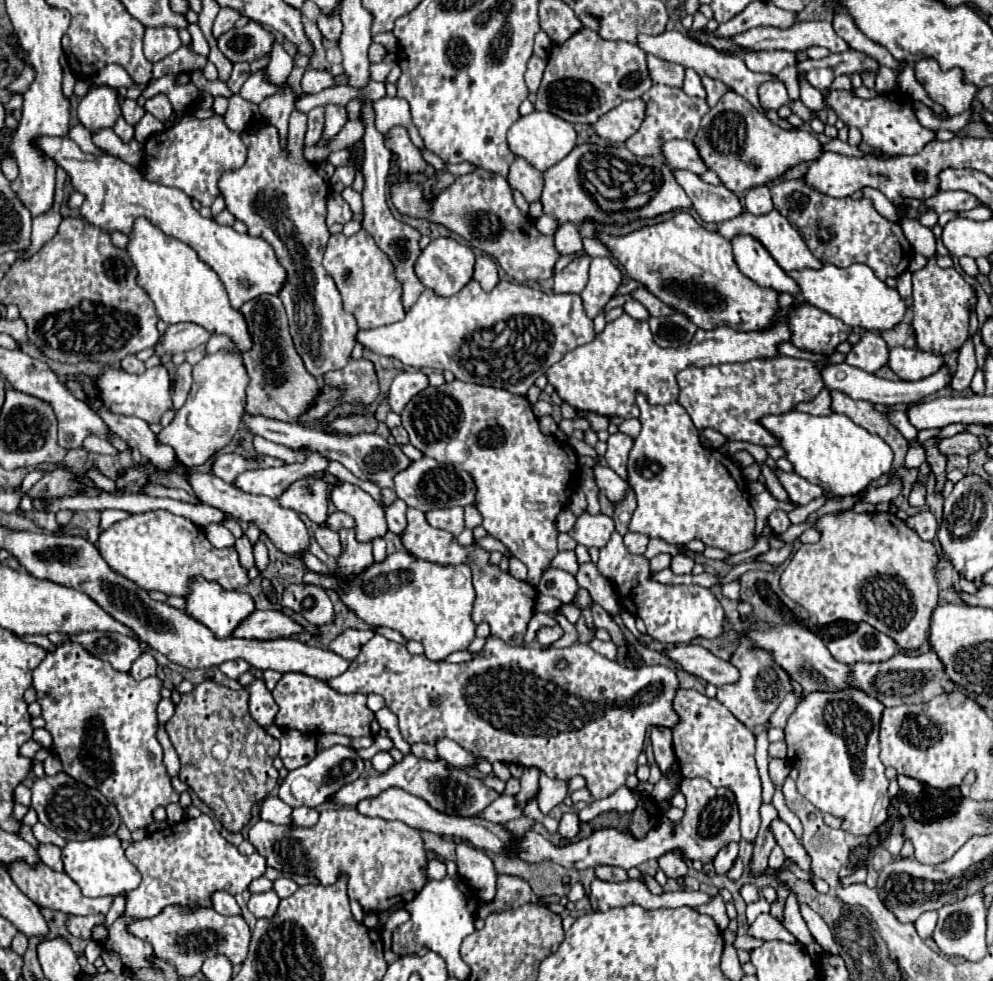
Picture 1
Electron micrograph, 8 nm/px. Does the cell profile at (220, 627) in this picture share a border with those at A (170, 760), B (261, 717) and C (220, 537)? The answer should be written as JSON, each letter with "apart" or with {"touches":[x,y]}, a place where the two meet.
{"A":"apart","B":"apart","C":"apart"}

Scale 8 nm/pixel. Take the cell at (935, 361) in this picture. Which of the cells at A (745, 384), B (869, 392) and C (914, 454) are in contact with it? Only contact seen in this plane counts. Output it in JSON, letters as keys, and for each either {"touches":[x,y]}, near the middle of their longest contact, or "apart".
{"A":"apart","B":{"touches":[922,377]},"C":"apart"}

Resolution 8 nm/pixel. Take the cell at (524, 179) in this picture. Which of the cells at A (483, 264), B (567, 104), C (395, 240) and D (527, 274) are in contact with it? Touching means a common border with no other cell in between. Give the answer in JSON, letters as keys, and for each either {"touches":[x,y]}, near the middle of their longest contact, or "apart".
{"A":"apart","B":"apart","C":"apart","D":{"touches":[509,184]}}

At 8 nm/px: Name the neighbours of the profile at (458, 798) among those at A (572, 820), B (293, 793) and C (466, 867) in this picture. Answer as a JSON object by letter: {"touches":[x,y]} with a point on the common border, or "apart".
{"A":"apart","B":{"touches":[341,787]},"C":"apart"}

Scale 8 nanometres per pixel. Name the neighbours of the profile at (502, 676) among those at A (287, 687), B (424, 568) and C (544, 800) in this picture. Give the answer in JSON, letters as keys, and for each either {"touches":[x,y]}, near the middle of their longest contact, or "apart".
{"A":{"touches":[343,693]},"B":{"touches":[432,659]},"C":{"touches":[554,777]}}

